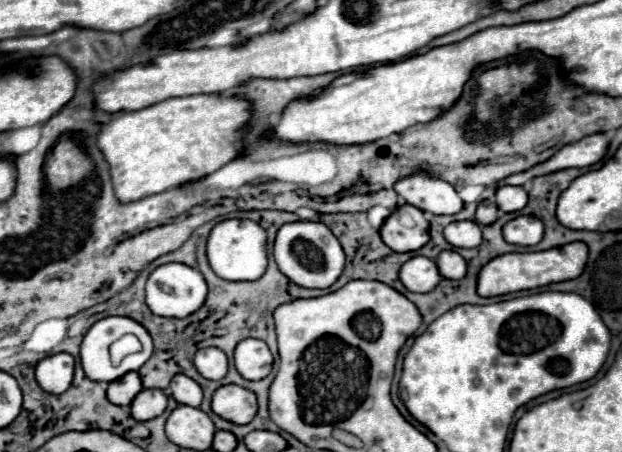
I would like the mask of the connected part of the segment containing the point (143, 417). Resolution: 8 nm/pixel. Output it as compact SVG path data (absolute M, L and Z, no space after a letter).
M144 389L134 397L130 405L130 415L136 421L150 421L162 415L166 405L168 405L168 397L160 389Z

